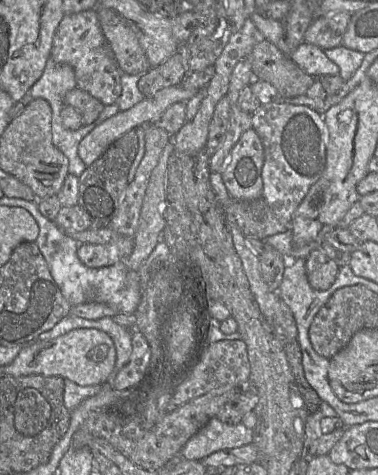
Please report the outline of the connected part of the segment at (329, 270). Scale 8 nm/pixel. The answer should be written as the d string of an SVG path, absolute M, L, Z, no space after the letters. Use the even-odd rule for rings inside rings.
M318 248L310 252L305 266L309 284L316 290L329 289L340 269L335 261Z

